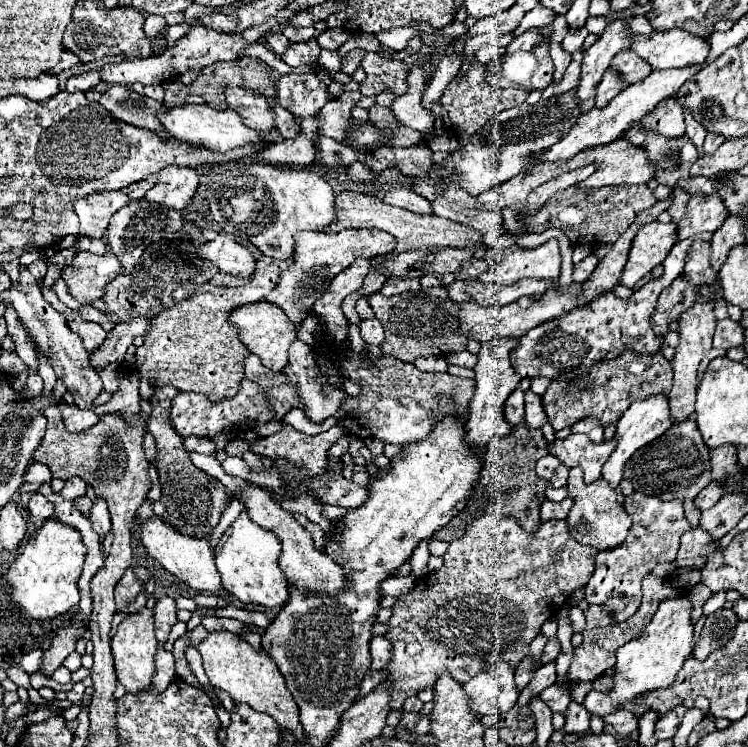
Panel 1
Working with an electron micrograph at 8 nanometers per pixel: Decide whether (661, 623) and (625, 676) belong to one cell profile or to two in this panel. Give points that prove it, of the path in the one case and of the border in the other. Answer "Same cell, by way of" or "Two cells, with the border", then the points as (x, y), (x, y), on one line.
Same cell, by way of (652, 652)

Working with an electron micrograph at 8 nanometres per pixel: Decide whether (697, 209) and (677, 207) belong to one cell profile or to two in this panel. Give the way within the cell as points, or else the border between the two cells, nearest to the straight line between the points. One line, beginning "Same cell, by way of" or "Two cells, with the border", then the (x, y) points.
Two cells, with the border (677, 226), (680, 224), (680, 221), (682, 221), (684, 215), (686, 214), (688, 201), (691, 197)

